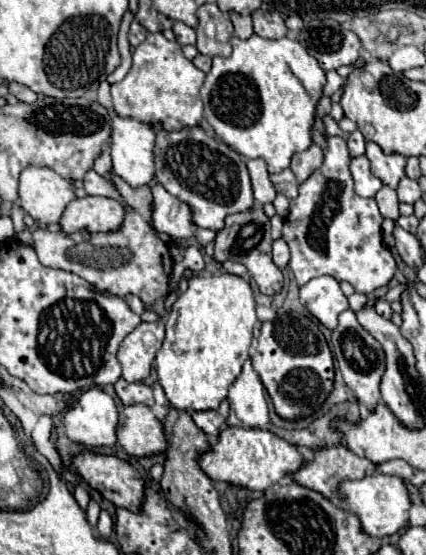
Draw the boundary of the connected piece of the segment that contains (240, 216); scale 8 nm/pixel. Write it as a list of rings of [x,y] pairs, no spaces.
[[[251,207],[251,209],[247,209],[247,213],[233,213],[231,217],[227,217],[225,227],[215,237],[215,255],[213,257],[219,263],[223,263],[227,259],[243,263],[251,271],[261,293],[275,295],[283,287],[283,273],[271,261],[271,243],[273,243],[273,239],[271,239],[269,217],[263,213],[261,207]]]

